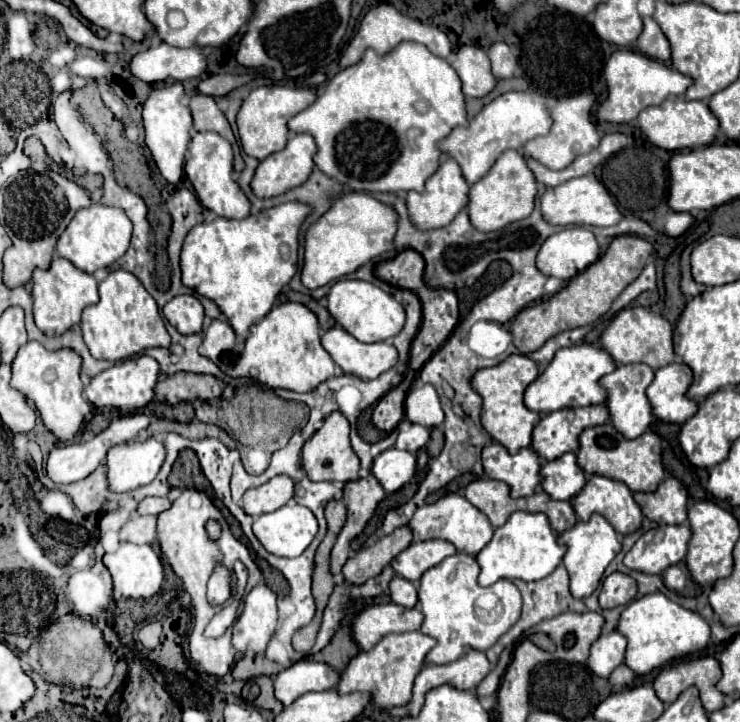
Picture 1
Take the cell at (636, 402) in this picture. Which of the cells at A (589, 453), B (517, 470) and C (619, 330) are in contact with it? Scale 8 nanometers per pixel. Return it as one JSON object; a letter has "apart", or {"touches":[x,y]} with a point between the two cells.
{"A":{"touches":[622,434]},"B":"apart","C":{"touches":[638,362]}}

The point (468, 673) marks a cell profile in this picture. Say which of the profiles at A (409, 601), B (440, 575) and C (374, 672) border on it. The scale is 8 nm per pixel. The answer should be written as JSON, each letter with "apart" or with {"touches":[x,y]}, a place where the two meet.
{"A":"apart","B":{"touches":[457,658]},"C":{"touches":[414,681]}}

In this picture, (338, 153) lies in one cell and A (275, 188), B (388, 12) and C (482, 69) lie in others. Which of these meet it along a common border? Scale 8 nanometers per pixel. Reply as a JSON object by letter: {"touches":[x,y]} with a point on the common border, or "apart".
{"A":{"touches":[314,142]},"B":{"touches":[392,48]},"C":{"touches":[458,76]}}

